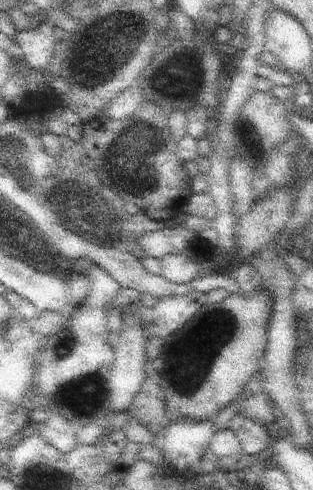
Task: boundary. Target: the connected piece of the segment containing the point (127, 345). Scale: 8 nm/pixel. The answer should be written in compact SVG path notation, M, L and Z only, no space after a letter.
M130 311L126 313L123 318L124 325L121 331L118 333L118 343L116 344L115 350L115 360L113 363L113 368L111 369L111 376L109 379L109 386L111 389L111 409L110 412L123 411L126 412L127 409L132 405L136 395L140 393L144 381L146 381L146 337L142 333L143 329L140 327L139 317Z

